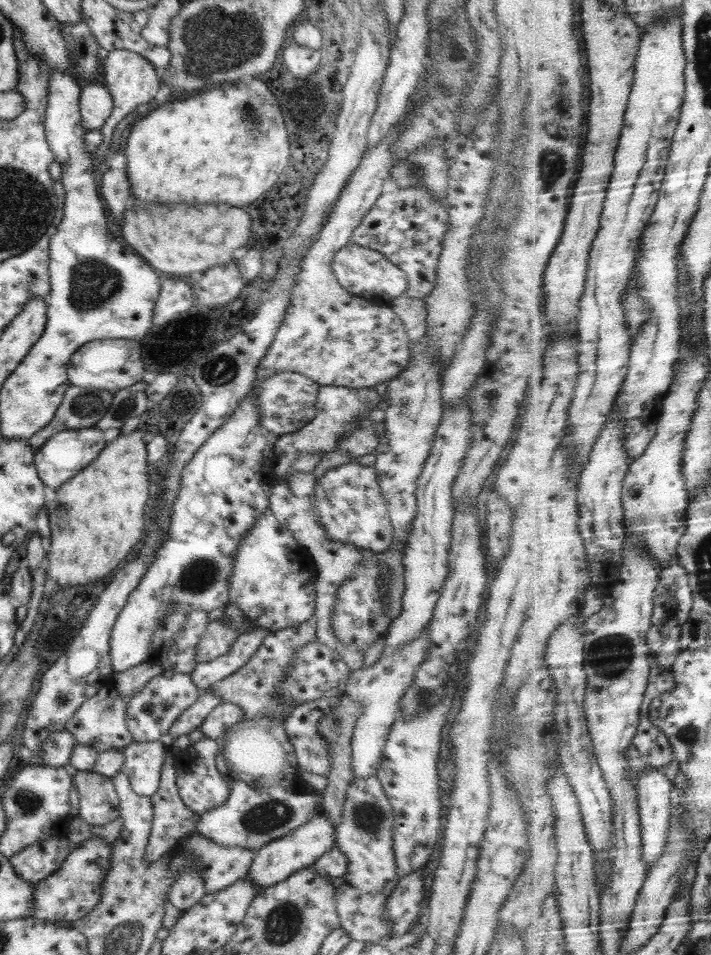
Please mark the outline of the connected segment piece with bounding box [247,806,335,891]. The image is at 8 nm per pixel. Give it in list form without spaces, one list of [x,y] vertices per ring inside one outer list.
[[[320,806],[304,826],[272,840],[257,850],[251,868],[247,872],[249,882],[253,882],[253,886],[260,891],[262,888],[286,881],[290,874],[297,872],[300,868],[316,864],[318,858],[334,846],[334,830],[334,826],[330,824],[330,818],[324,812],[324,806]]]

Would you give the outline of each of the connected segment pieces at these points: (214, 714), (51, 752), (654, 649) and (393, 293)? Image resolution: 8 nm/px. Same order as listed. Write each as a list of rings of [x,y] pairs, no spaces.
[[[218,703],[199,727],[204,737],[219,742],[221,737],[230,730],[230,726],[236,726],[243,718],[244,712],[236,704]]]
[[[68,729],[52,732],[40,749],[40,765],[63,767],[69,764],[72,748],[76,744],[76,737]]]
[[[679,559],[670,567],[661,571],[660,584],[656,590],[654,626],[650,631],[648,642],[650,652],[658,658],[664,672],[672,671],[679,656],[683,653],[683,626],[692,618],[695,592],[691,587],[690,571]]]
[[[352,242],[336,251],[332,260],[332,271],[345,291],[360,296],[370,296],[372,303],[390,304],[408,290],[407,274],[392,264],[380,252],[376,252]]]

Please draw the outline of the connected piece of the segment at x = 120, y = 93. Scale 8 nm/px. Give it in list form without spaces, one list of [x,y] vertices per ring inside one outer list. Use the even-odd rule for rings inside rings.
[[[119,49],[110,51],[108,57],[104,60],[104,82],[106,88],[110,92],[113,100],[113,109],[108,120],[101,126],[102,143],[96,151],[96,160],[94,166],[98,166],[98,162],[111,156],[109,148],[112,144],[112,132],[116,128],[116,124],[120,122],[130,112],[136,113],[136,108],[139,104],[151,102],[158,94],[160,88],[160,74],[152,63],[145,60],[140,54],[128,51],[127,49]]]

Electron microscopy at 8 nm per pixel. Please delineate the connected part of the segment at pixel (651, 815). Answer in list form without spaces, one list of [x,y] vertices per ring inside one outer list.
[[[646,769],[640,777],[638,783],[640,797],[640,812],[642,824],[644,827],[644,859],[649,863],[649,872],[660,860],[660,857],[666,853],[668,847],[668,835],[672,830],[672,794],[674,793],[674,783],[668,777],[666,769]]]

